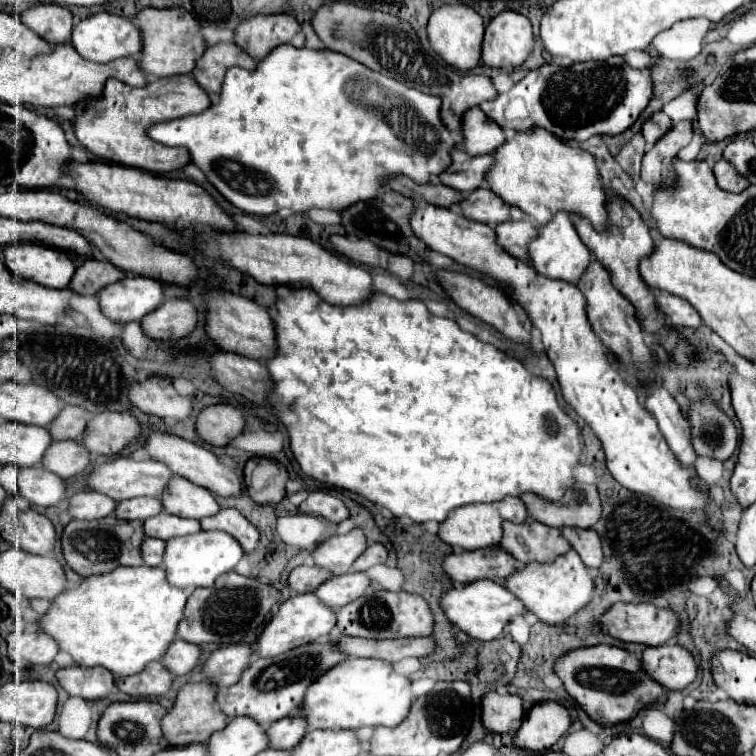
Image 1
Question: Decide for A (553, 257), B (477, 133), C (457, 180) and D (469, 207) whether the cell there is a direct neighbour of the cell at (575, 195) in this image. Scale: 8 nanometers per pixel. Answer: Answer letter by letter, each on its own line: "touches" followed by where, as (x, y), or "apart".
A: touches (552, 216)
B: touches (500, 145)
C: touches (487, 169)
D: touches (498, 196)

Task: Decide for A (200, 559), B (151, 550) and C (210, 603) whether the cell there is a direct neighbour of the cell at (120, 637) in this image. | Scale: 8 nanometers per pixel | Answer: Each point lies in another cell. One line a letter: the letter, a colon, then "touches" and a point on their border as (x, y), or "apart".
A: touches (170, 582)
B: touches (152, 565)
C: touches (182, 618)

